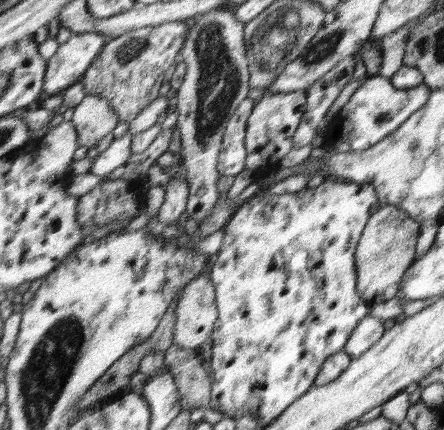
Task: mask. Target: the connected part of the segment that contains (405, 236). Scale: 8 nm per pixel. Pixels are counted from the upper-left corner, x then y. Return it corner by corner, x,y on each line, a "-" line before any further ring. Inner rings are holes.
381,206
366,223
354,254
357,292
363,301
377,304
396,296
403,274
419,260
418,240
422,224
397,206

